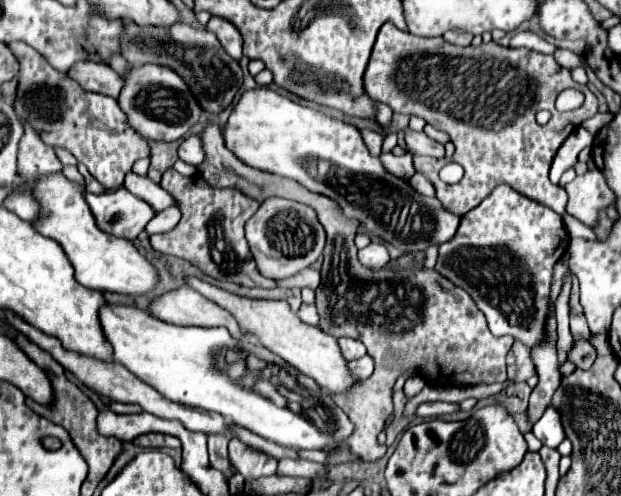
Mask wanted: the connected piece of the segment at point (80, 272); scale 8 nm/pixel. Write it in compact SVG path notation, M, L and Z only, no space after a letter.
M51 174L35 182L33 196L41 202L41 218L35 228L59 242L65 250L71 266L75 268L75 280L87 288L117 294L147 294L159 284L157 268L135 248L133 242L115 238L97 228L91 210L83 198L83 190L69 182L63 174Z

